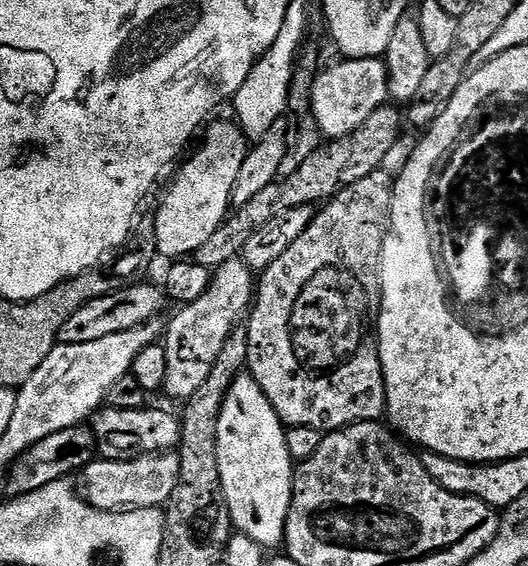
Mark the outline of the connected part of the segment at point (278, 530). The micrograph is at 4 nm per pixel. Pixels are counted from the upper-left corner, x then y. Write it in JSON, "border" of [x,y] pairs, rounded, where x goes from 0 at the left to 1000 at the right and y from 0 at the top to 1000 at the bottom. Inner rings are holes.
{"border":[[[475,661],[449,664],[447,673],[441,675],[436,689],[428,696],[428,710],[420,710],[420,731],[413,739],[413,837],[420,837],[420,866],[428,880],[432,905],[439,910],[439,924],[445,938],[453,945],[470,947],[481,958],[489,958],[492,966],[502,972],[513,972],[521,961],[523,966],[536,963],[538,931],[542,929],[542,915],[545,913],[549,887],[553,885],[557,814],[549,809],[549,795],[542,795],[542,753],[530,744],[530,733],[519,724],[519,717],[511,717],[511,703],[504,703],[496,682],[489,682],[489,675]]]}

